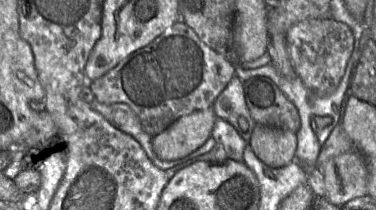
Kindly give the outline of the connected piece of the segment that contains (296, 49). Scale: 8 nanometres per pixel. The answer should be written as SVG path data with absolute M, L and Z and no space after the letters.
M331 17L304 20L288 30L285 41L293 69L304 85L318 97L334 92L353 51L354 38L349 27Z

